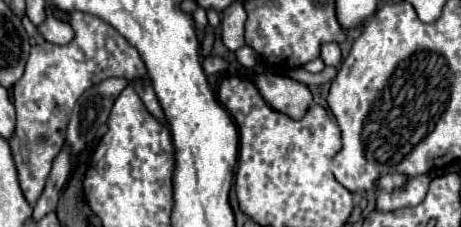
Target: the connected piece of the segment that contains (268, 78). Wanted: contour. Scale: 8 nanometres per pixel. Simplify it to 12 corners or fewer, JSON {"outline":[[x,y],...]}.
{"outline":[[279,74],[255,76],[275,110],[301,118],[313,104],[303,82]]}

